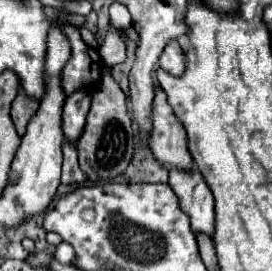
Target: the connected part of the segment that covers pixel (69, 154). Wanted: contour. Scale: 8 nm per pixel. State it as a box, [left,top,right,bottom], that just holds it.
[62,141,86,185]

